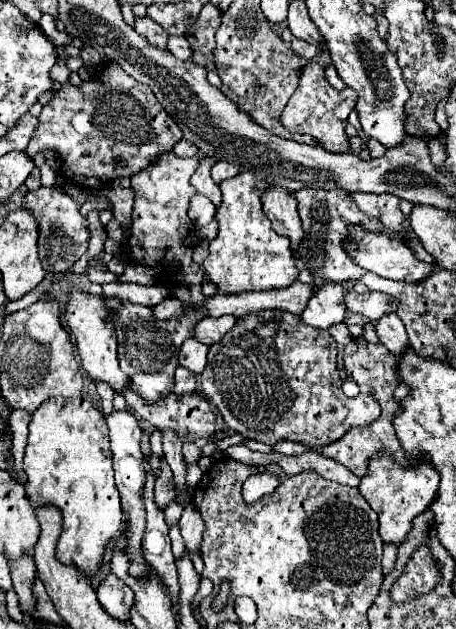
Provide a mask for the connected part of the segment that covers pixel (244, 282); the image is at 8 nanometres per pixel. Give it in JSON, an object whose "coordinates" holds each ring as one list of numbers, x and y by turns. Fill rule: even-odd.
{"coordinates":[[243,172,233,180,223,180,219,188,223,192,223,202,215,214,219,230,217,238,209,242,209,256,203,262,209,280,217,282,219,290,233,294,293,284,293,280,297,280,297,266,289,248,289,238,279,236,263,212,261,196,269,186,251,172]]}

